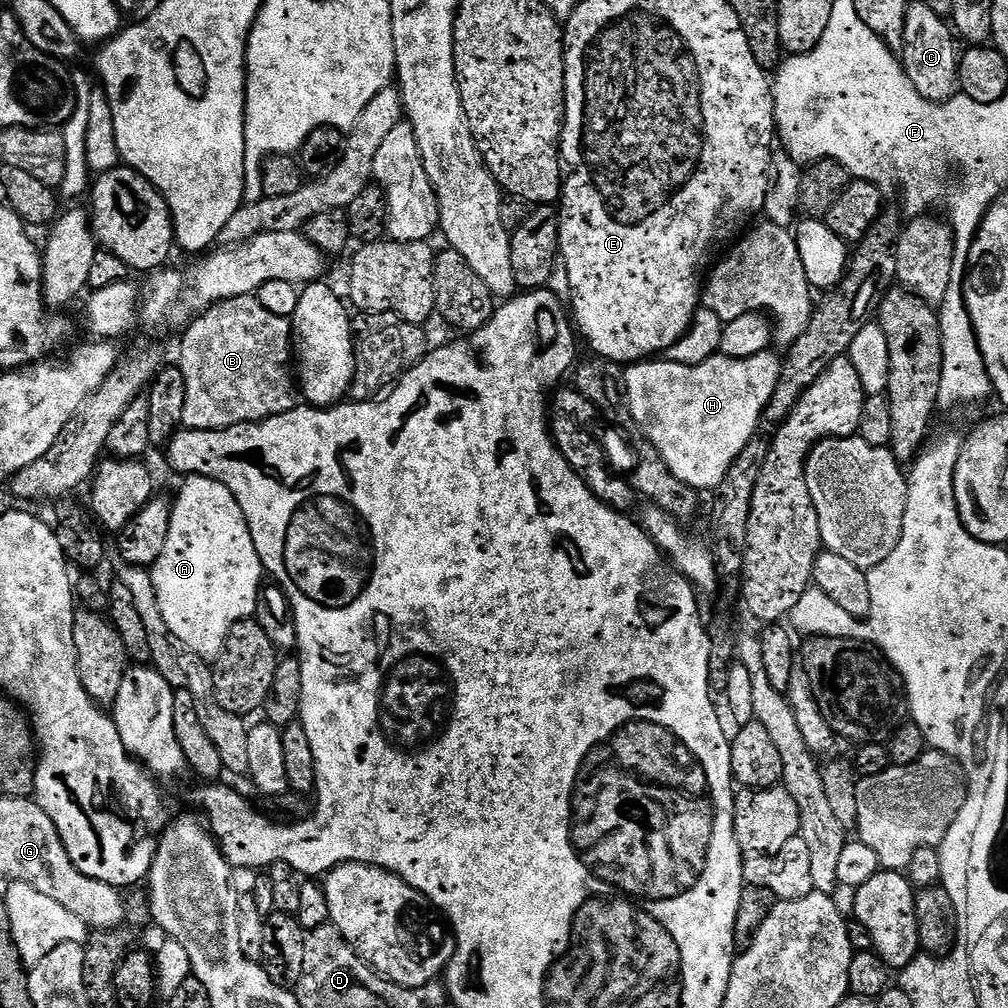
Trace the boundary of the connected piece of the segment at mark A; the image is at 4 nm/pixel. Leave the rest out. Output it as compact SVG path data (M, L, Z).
M188 476L185 481L180 493L172 500L170 535L166 538L166 547L162 549L162 558L158 558L158 562L152 565L150 571L154 582L154 594L158 594L158 610L162 610L162 619L166 621L166 626L170 626L170 634L174 634L174 638L179 638L187 648L194 650L194 654L198 654L206 661L214 662L222 654L224 640L230 634L232 627L240 620L250 620L255 617L258 594L266 573L258 558L258 550L254 550L254 538L250 538L250 526L242 514L242 506L238 506L234 494L230 494L230 490L226 490L222 482L212 480L209 476Z

